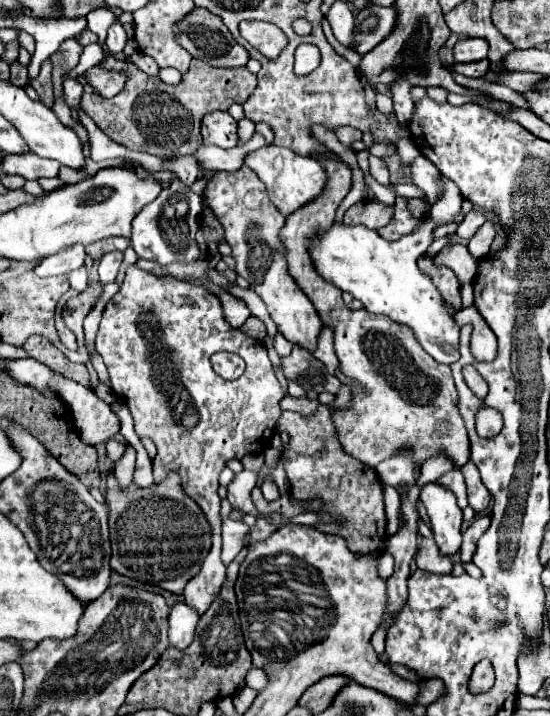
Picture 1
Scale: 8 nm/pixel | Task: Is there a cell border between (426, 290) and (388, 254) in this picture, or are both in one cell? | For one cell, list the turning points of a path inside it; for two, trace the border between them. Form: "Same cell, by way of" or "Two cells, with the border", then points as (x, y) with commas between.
Same cell, by way of (405, 276)

